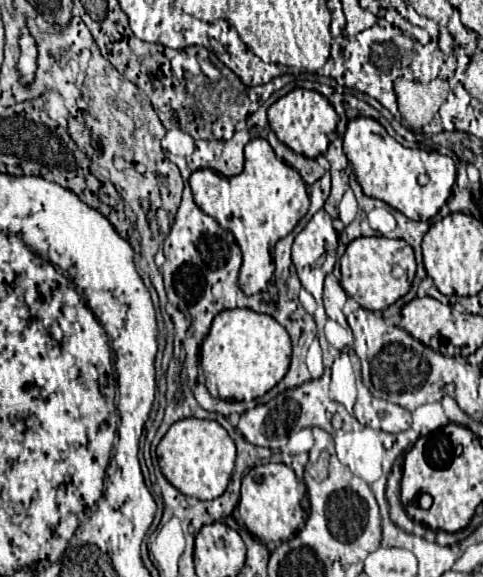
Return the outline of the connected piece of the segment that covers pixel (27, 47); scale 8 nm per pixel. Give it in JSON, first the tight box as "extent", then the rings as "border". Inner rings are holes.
{"extent":[18,30,36,82],"border":[[[26,30],[20,36],[20,48],[22,48],[22,56],[18,62],[18,70],[20,70],[22,82],[30,82],[34,78],[34,70],[36,70],[36,42],[32,40],[32,36]]]}

